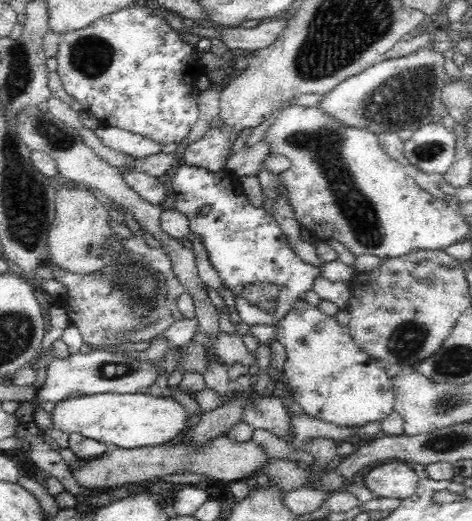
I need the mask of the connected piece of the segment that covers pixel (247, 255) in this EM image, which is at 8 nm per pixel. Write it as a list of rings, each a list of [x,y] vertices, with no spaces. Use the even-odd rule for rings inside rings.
[[[181,163],[171,177],[171,192],[173,209],[187,217],[190,232],[200,237],[210,264],[233,292],[236,309],[243,323],[248,326],[272,326],[291,310],[297,300],[302,300],[305,292],[311,290],[313,280],[320,275],[320,269],[303,262],[293,253],[274,216],[269,215],[263,207],[256,208],[249,203],[243,195],[239,180],[231,172],[224,168],[211,172],[202,166]],[[205,204],[211,206],[208,215],[197,215],[197,208]],[[259,282],[279,287],[278,297],[270,309],[249,303],[241,297],[244,287]]]

